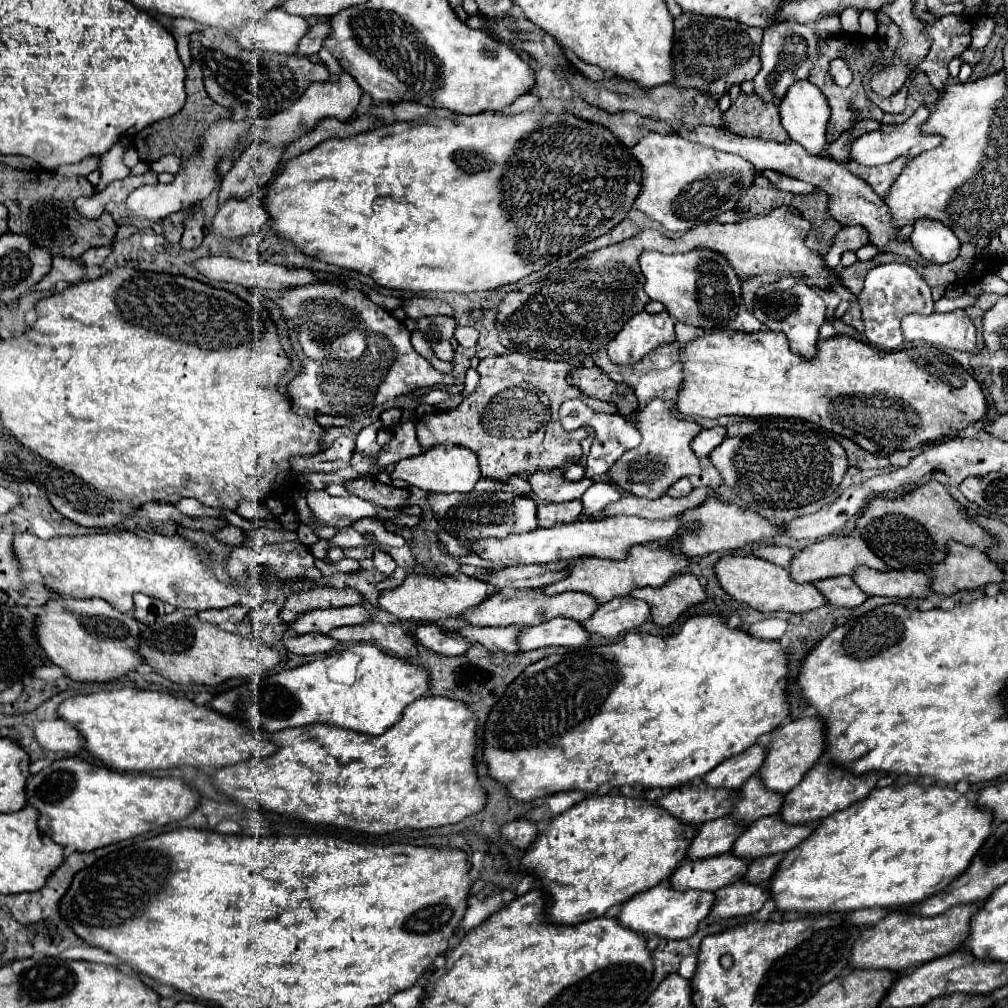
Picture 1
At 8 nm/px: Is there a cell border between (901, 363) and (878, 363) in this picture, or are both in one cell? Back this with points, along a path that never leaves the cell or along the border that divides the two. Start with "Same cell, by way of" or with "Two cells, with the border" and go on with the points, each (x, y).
Same cell, by way of (892, 369)

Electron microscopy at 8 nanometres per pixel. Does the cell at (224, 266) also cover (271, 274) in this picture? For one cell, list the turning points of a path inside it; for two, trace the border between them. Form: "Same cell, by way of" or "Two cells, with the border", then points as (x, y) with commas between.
Same cell, by way of (248, 271)

